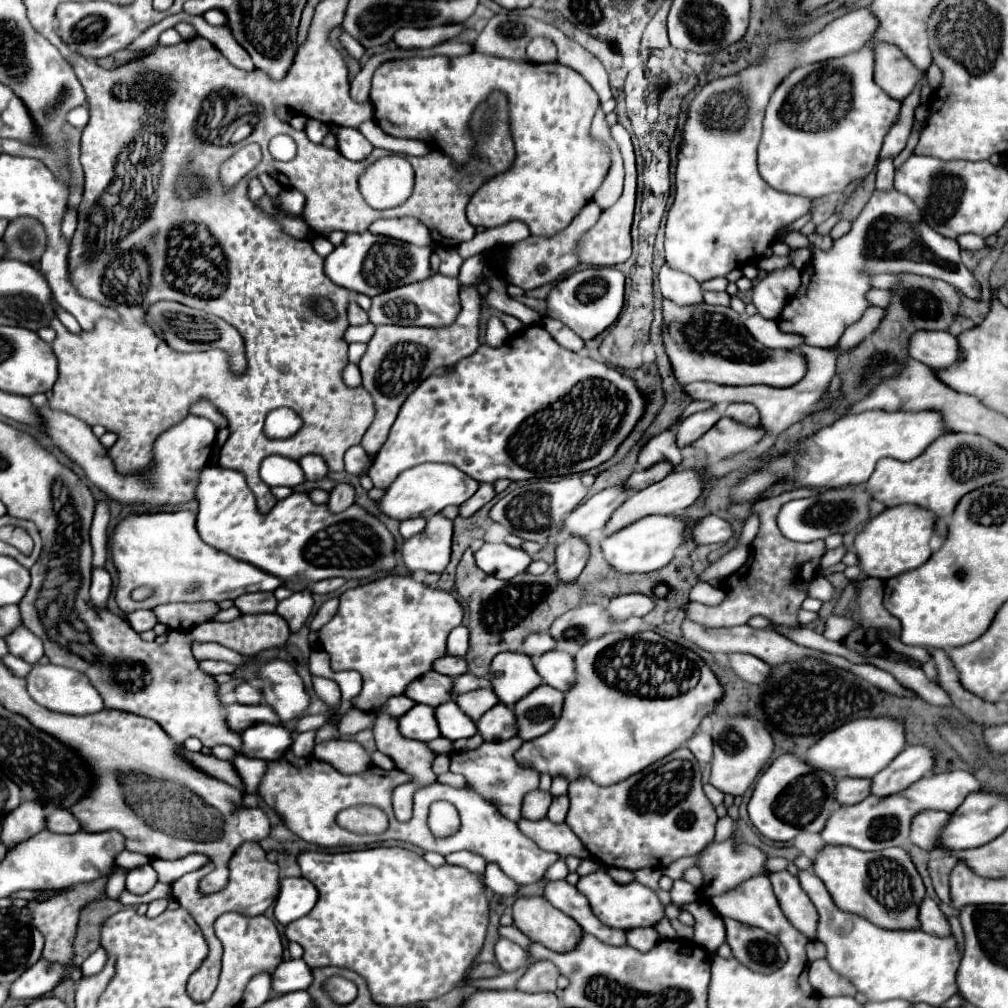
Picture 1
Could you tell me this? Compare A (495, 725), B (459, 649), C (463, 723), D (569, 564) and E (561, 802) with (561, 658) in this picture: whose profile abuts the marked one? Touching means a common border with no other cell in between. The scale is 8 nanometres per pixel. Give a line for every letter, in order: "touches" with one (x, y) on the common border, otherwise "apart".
A: apart
B: apart
C: apart
D: apart
E: apart

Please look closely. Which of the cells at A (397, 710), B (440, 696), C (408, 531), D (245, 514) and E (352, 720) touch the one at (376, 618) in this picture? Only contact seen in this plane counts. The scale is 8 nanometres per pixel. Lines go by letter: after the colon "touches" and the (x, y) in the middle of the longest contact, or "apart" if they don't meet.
A: touches (389, 699)
B: touches (416, 679)
C: apart
D: touches (380, 574)
E: touches (363, 710)

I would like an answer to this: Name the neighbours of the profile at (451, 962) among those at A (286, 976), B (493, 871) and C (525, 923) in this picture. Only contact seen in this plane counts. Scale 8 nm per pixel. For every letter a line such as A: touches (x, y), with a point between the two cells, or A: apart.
A: touches (306, 964)
B: touches (485, 886)
C: apart

